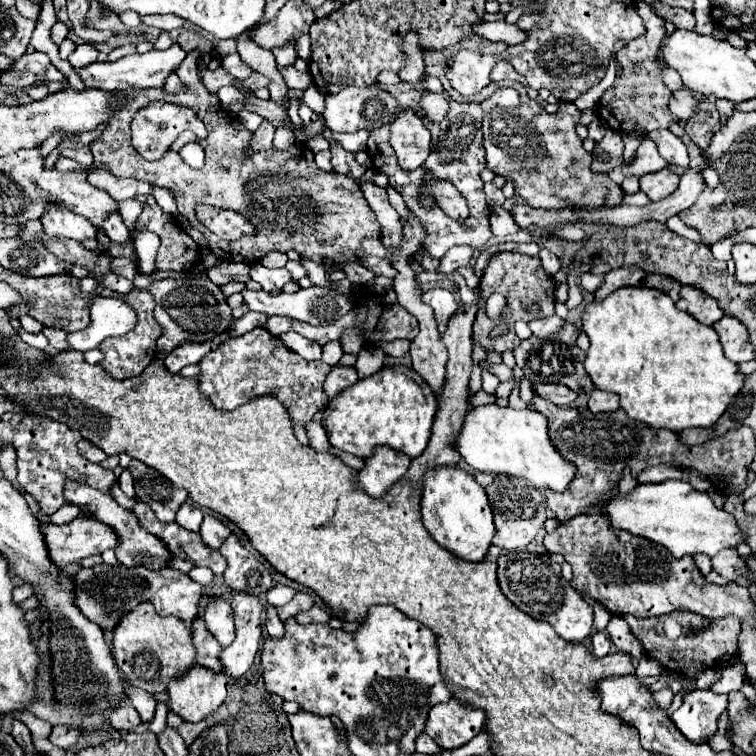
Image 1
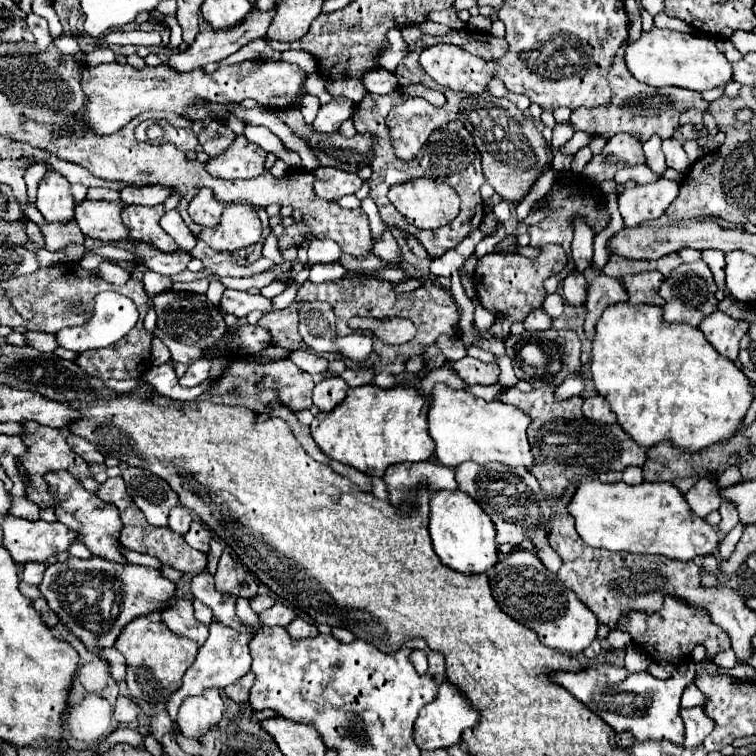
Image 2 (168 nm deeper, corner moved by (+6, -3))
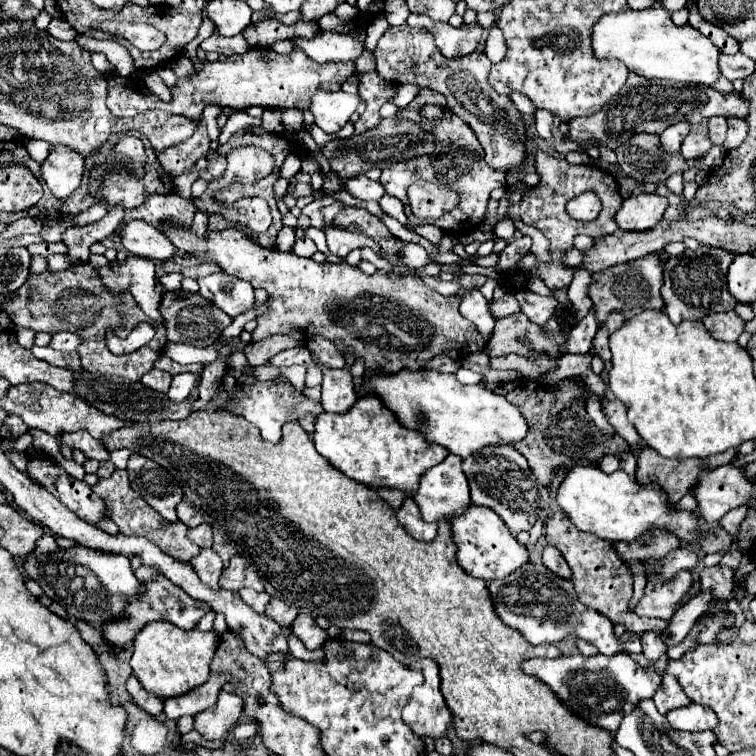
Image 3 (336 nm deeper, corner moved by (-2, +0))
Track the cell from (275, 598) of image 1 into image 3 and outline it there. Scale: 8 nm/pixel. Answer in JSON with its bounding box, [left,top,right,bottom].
[240,588,270,614]

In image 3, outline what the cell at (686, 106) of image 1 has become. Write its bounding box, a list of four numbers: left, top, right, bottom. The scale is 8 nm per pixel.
[708,116,726,144]

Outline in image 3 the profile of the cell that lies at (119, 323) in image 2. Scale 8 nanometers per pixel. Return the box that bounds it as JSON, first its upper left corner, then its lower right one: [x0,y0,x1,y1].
[50,332,84,352]

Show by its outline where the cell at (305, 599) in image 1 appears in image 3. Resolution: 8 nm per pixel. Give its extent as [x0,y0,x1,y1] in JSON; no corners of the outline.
[266,598,298,628]

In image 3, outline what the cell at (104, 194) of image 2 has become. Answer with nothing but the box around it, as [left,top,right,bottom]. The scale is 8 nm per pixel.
[76,200,108,226]

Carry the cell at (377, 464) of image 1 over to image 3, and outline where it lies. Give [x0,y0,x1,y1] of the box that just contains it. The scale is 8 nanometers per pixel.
[414,454,470,522]

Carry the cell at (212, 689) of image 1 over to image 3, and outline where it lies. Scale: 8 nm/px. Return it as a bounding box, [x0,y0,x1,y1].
[194,690,244,740]

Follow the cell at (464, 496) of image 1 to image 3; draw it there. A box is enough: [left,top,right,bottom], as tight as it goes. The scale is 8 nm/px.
[450,504,528,582]

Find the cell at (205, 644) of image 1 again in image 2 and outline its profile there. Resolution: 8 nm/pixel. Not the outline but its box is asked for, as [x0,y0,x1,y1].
[160,597,208,645]

